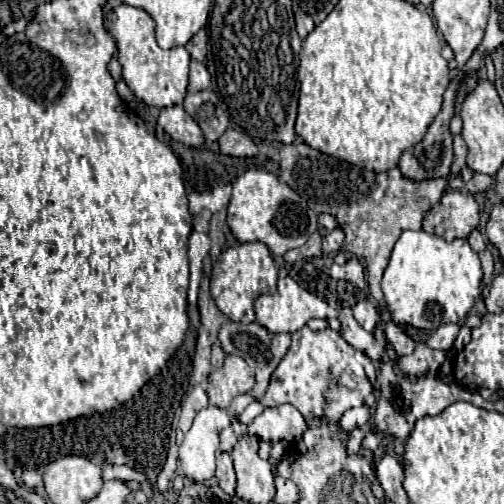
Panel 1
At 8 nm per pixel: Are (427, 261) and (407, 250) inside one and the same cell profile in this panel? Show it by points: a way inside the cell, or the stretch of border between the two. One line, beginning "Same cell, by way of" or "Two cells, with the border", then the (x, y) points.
Same cell, by way of (416, 257)

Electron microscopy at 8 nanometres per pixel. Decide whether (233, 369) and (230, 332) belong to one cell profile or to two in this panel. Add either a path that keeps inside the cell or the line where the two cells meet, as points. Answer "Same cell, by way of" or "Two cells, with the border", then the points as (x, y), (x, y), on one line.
Two cells, with the border (228, 355), (242, 357), (255, 372), (256, 383), (251, 391)

